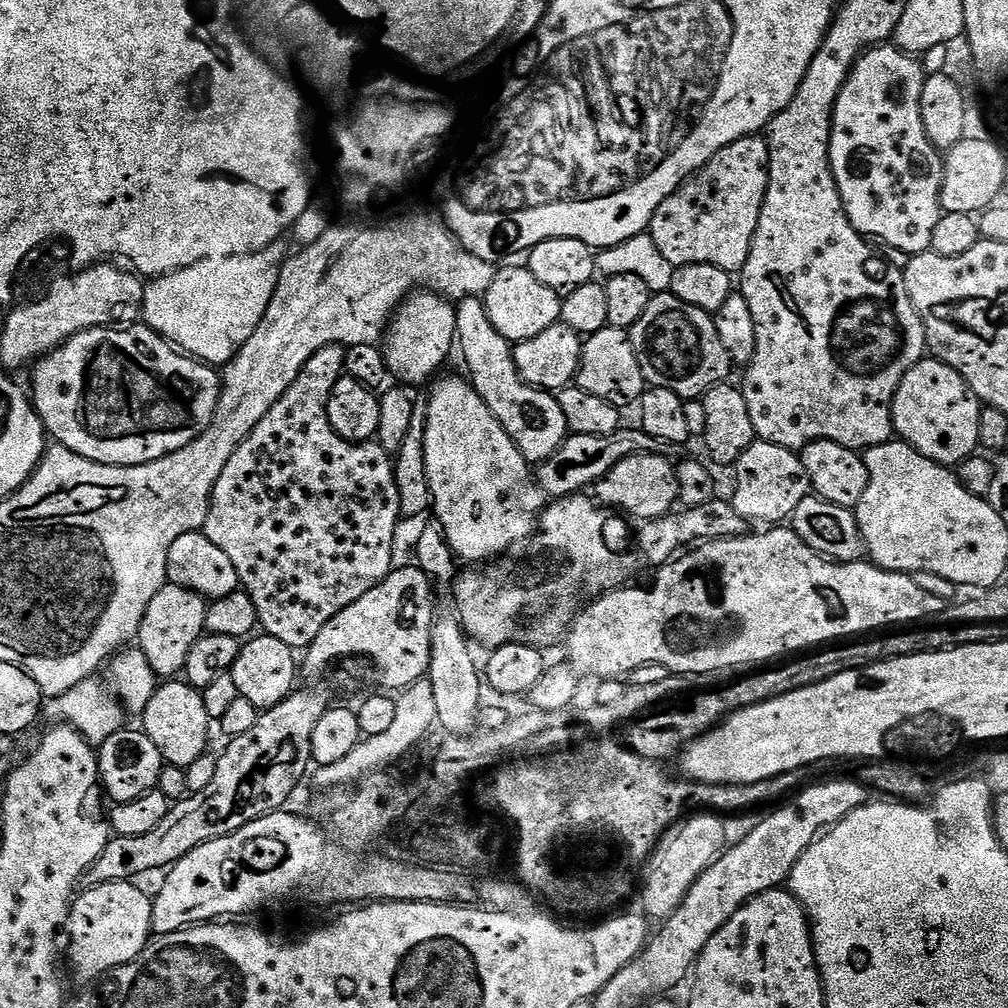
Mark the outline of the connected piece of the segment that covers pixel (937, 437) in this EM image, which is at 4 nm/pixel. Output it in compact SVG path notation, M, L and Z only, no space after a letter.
M925 358L902 378L892 403L892 426L903 443L945 466L959 466L979 445L982 405L948 364Z

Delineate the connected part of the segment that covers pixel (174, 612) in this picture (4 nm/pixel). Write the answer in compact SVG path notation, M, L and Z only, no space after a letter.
M167 583L162 590L158 590L158 594L154 594L154 599L150 606L146 606L146 614L140 623L138 647L157 677L176 678L183 673L186 658L190 658L194 642L205 635L208 605L209 601L205 597L177 584Z

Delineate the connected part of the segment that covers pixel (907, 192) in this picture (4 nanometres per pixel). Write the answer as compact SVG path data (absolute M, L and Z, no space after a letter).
M895 46L867 49L852 67L848 81L840 88L836 108L832 112L828 147L842 206L857 232L873 241L880 240L881 245L906 251L911 257L931 249L934 226L938 226L942 215L940 191L944 181L944 156L941 149L930 142L922 122L925 79L926 69L915 55Z

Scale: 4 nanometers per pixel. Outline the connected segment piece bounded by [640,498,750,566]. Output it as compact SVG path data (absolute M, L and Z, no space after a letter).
M717 498L706 506L676 510L657 520L647 521L641 528L644 529L640 532L640 548L644 551L645 558L656 564L655 566L663 566L697 542L729 540L732 536L743 536L749 531L750 524L742 519L738 510L734 510L731 502Z

